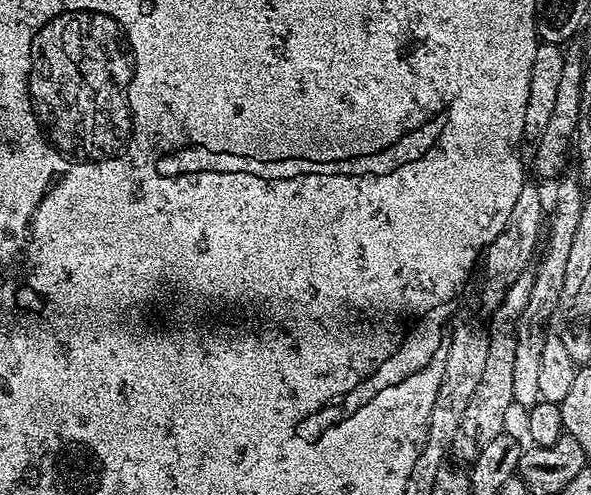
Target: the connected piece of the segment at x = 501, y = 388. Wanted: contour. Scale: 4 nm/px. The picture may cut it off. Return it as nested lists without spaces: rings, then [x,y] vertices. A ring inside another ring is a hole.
[[[522,274],[512,280],[509,287],[500,296],[496,307],[492,308],[489,328],[489,344],[487,345],[487,361],[481,374],[479,385],[475,385],[475,393],[471,393],[471,401],[467,409],[463,409],[463,421],[459,421],[459,429],[455,429],[452,454],[457,454],[465,461],[471,461],[479,453],[483,453],[483,445],[491,441],[496,435],[502,434],[505,418],[509,415],[509,407],[514,406],[511,393],[513,371],[515,369],[515,333],[519,325],[519,317],[523,317],[523,308],[527,305],[527,297],[531,297],[533,276]]]

